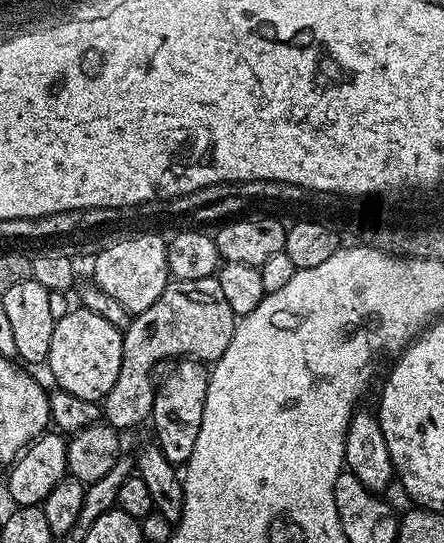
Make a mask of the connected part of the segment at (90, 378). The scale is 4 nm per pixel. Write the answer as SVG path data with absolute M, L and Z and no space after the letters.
M84 306L74 307L63 318L55 321L51 334L51 350L47 368L53 371L57 388L87 398L94 402L104 401L106 394L119 378L119 366L123 358L122 329L111 326L107 318L90 312Z

